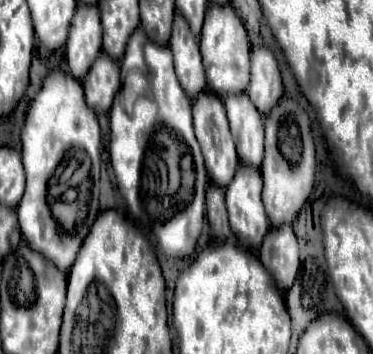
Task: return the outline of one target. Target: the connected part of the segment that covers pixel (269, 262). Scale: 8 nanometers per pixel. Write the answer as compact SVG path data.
M292 227L270 229L260 247L258 259L266 267L266 271L270 271L274 285L280 291L288 291L294 285L300 267L298 241Z

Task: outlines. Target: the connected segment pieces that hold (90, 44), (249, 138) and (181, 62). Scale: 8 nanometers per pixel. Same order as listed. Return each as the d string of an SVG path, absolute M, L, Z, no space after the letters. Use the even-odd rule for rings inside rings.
M78 5L66 43L66 59L74 79L82 81L102 51L100 15L94 5Z
M246 93L224 99L240 165L260 169L264 155L262 117Z
M178 13L174 17L172 39L168 47L174 55L174 69L176 69L176 75L184 93L190 99L196 99L202 91L206 91L202 57L198 51L198 39L190 33L188 23Z

